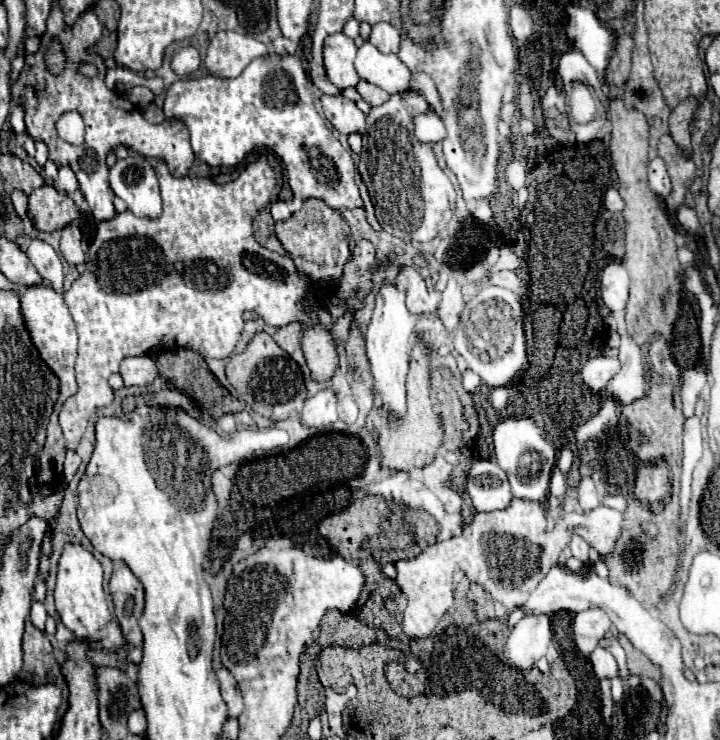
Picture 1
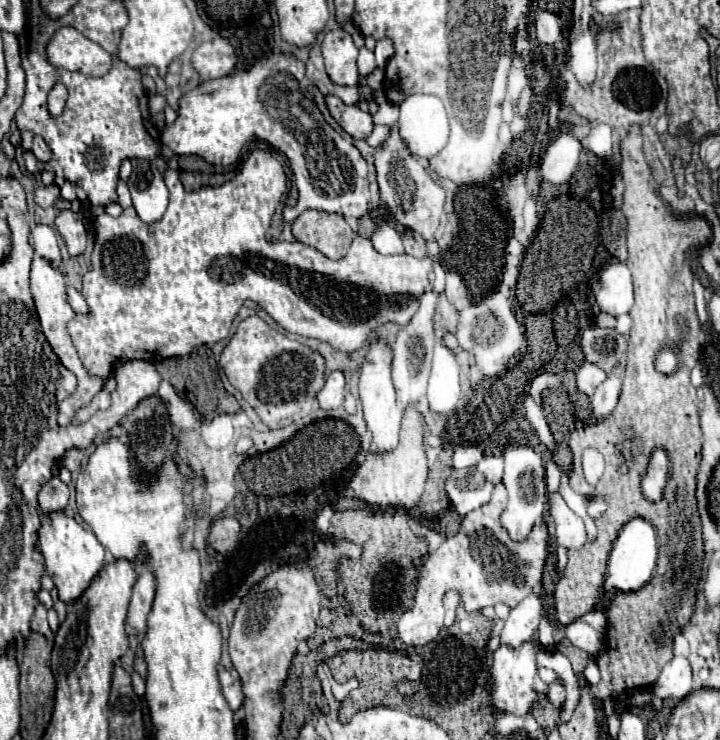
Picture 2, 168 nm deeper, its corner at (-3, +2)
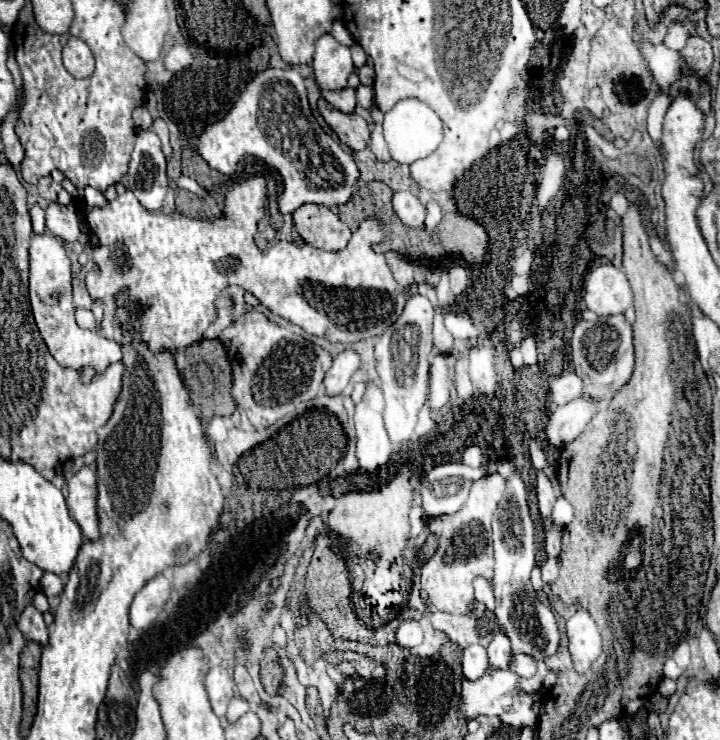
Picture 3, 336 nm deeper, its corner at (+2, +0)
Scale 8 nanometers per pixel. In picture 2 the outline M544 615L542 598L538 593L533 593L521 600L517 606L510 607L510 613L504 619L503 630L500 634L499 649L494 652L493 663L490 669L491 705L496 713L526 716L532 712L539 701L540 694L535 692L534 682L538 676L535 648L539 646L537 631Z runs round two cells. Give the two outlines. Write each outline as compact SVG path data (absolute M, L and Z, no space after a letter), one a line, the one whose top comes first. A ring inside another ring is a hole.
M533 593L521 600L517 606L510 607L510 613L504 619L503 630L500 634L500 644L516 649L524 642L537 637L539 623L544 615L542 598Z
M538 639L524 642L522 646L516 649L500 645L494 652L493 663L490 669L491 684L490 695L491 705L496 713L514 714L515 716L526 716L532 712L539 701L540 694L535 692L534 682L538 676L538 666L536 664L535 648L539 646Z

